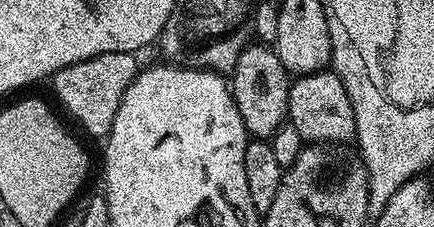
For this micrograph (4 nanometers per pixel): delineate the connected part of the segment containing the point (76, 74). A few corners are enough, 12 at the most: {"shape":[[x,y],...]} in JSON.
{"shape":[[130,52],[58,70],[50,84],[92,136],[107,137],[138,71]]}

